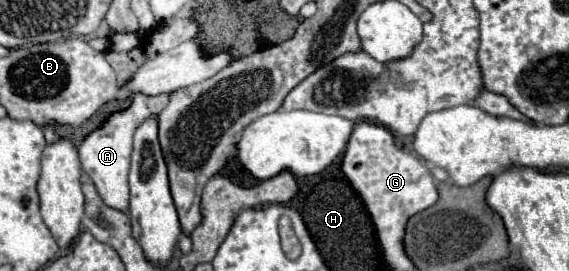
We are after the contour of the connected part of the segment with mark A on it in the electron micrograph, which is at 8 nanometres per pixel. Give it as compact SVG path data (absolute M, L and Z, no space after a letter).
M162 94L162 96L132 96L130 98L130 106L126 110L120 112L112 112L104 124L100 128L96 128L94 132L90 132L82 144L78 146L78 154L80 154L80 162L82 162L82 170L94 180L98 194L102 196L102 200L116 208L126 212L128 210L128 168L130 168L130 152L132 152L132 134L134 130L150 116L150 114L158 114L162 112L162 108L168 104L170 94Z

